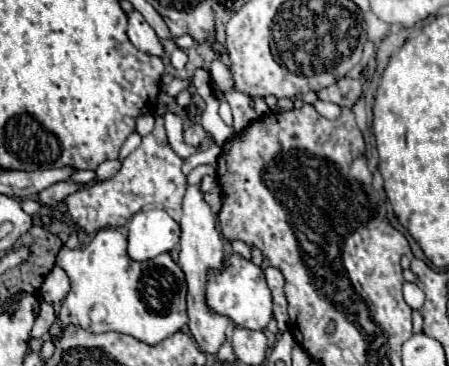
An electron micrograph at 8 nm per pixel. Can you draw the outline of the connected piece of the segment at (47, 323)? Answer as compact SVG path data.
M40 302L40 312L38 312L38 318L36 318L36 322L34 322L34 328L32 328L30 340L42 338L42 336L48 332L48 328L52 326L54 320L56 320L56 316L54 316L54 308L52 308L52 304Z

